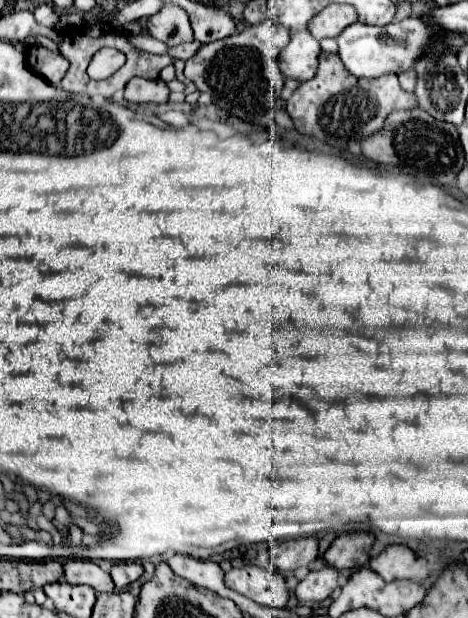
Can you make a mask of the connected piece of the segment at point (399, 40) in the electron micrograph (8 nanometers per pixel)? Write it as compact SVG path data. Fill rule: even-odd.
M406 18L398 24L386 26L372 26L372 24L350 24L342 30L338 40L338 54L346 70L358 78L378 78L382 74L398 74L414 66L418 56L424 54L426 46L432 44L432 36L428 28L418 18Z

